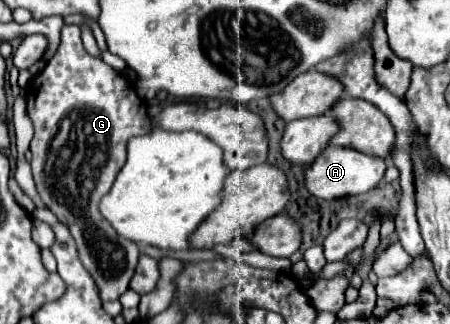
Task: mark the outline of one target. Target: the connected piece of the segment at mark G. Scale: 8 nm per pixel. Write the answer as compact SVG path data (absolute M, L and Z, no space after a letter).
M65 25L61 31L61 45L55 55L47 61L45 69L33 77L25 87L27 91L27 111L35 125L35 137L31 141L31 169L41 201L65 223L77 243L79 259L85 269L95 279L101 299L115 301L129 289L129 281L135 273L137 259L141 255L139 245L119 237L113 227L99 213L99 199L111 189L115 175L121 171L127 155L127 141L135 135L145 135L151 131L151 121L147 117L147 103L139 99L133 83L105 61L91 57L79 37L79 25Z

